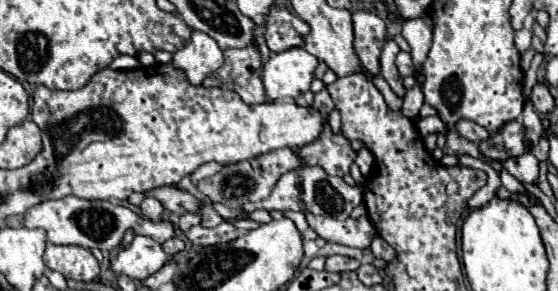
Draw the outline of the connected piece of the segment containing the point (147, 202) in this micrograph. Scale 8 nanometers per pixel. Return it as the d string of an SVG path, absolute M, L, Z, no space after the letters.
M146 196L146 198L142 200L140 208L142 208L142 214L144 214L148 220L154 220L154 222L162 220L162 210L164 210L164 208L162 208L162 204L160 204L156 198Z

